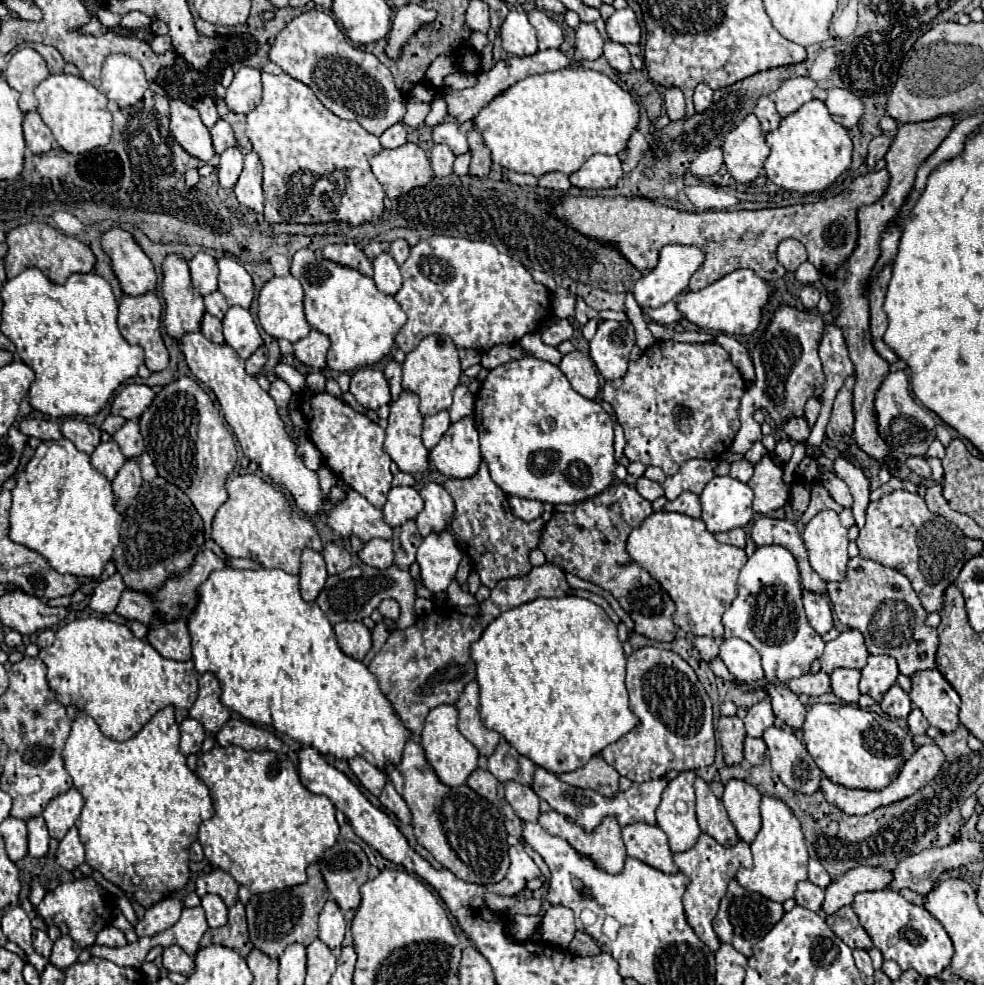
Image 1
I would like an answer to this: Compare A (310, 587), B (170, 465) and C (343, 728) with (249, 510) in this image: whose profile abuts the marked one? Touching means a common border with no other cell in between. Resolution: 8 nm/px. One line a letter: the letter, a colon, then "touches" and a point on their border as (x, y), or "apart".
A: touches (301, 555)
B: touches (227, 495)
C: touches (281, 570)

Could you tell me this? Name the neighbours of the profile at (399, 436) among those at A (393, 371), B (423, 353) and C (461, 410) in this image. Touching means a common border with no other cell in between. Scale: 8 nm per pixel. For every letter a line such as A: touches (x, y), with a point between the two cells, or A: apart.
A: touches (398, 397)
B: touches (418, 400)
C: apart

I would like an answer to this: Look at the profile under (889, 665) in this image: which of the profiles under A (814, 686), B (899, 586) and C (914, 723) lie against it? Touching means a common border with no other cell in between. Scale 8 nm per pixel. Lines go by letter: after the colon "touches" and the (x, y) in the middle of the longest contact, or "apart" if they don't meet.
A: apart
B: touches (889, 656)
C: apart

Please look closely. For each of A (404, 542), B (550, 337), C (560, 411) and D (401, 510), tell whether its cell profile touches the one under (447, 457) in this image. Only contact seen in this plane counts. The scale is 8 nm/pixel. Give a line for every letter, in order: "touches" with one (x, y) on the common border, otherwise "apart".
A: apart
B: apart
C: touches (478, 437)
D: apart

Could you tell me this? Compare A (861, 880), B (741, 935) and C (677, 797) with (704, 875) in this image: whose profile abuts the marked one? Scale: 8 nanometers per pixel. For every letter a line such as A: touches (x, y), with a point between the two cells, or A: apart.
A: apart
B: touches (717, 911)
C: touches (689, 848)

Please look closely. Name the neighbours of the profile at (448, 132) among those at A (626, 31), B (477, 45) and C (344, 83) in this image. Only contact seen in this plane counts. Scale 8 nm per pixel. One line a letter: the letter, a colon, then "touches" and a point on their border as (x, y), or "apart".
A: apart
B: apart
C: apart

